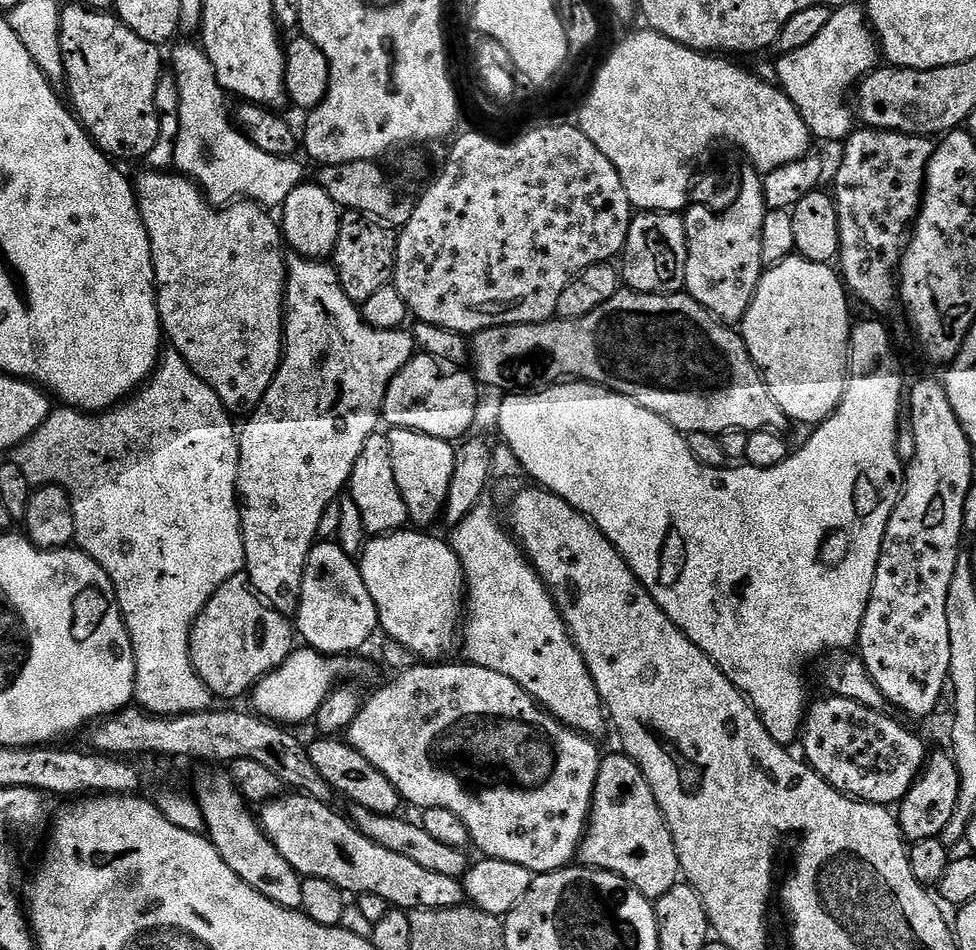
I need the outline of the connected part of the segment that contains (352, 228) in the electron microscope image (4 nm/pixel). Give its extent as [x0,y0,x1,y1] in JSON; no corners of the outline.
[330,212,397,306]

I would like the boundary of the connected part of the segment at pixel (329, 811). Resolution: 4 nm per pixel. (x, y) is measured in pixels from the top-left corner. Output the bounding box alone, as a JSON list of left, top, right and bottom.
[258,794,465,910]

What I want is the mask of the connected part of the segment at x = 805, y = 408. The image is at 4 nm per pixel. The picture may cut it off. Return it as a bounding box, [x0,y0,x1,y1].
[742,254,854,426]

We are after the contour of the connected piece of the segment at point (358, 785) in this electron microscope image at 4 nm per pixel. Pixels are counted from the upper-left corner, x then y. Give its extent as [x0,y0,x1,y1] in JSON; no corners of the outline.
[308,738,402,816]

